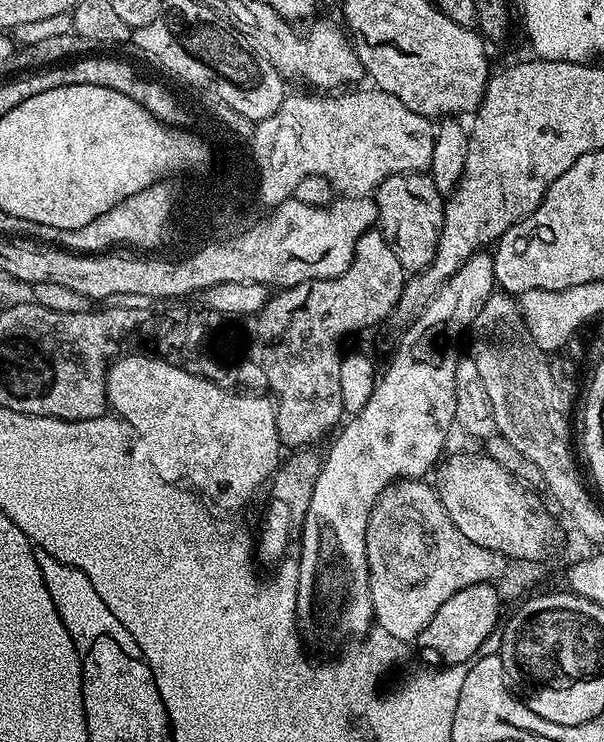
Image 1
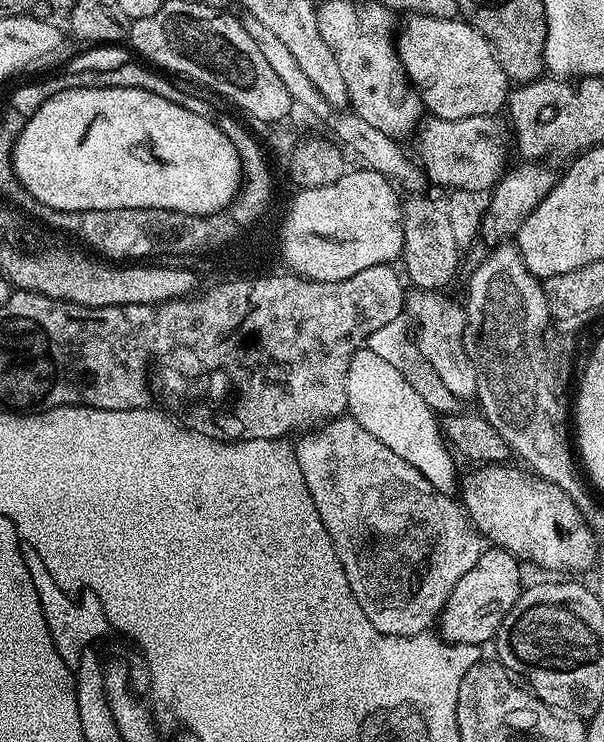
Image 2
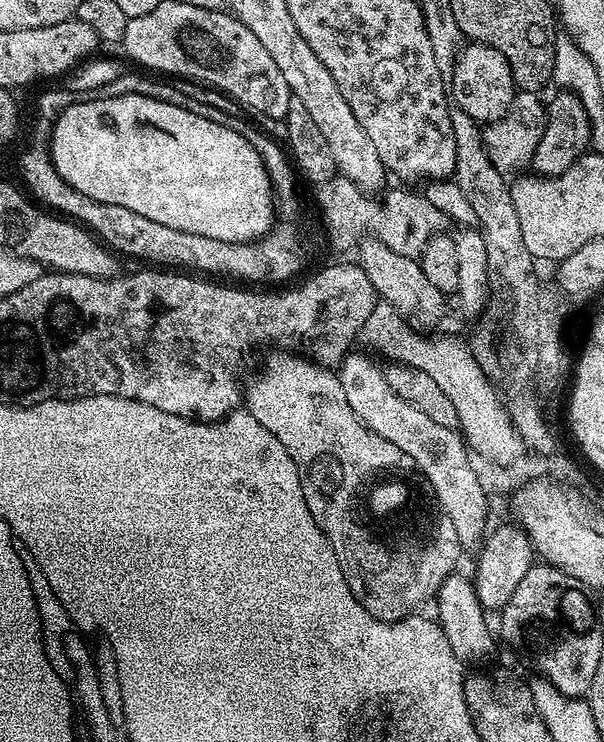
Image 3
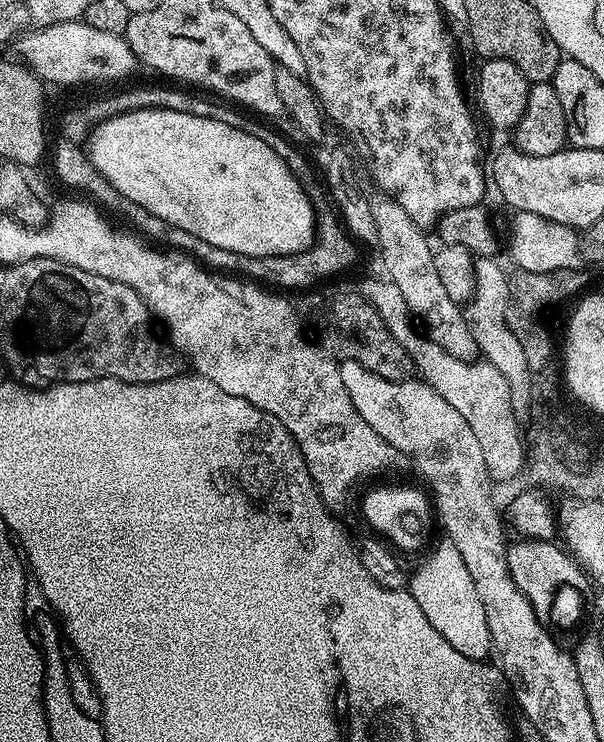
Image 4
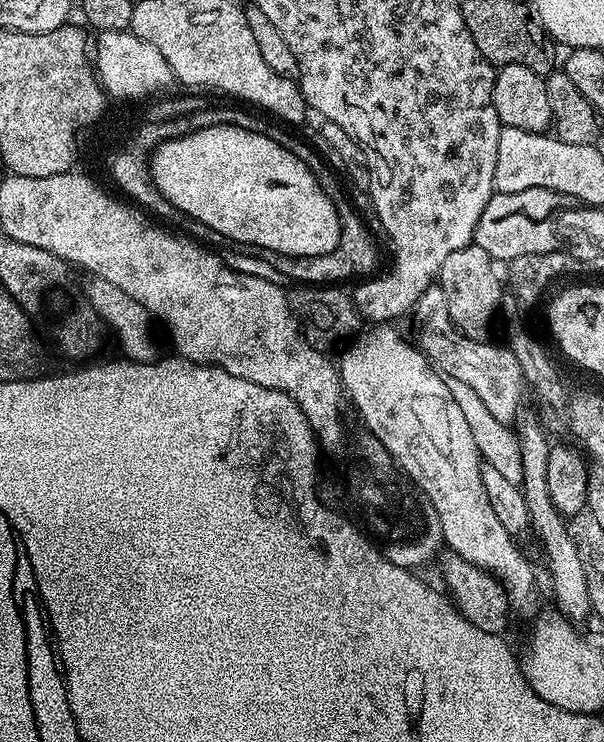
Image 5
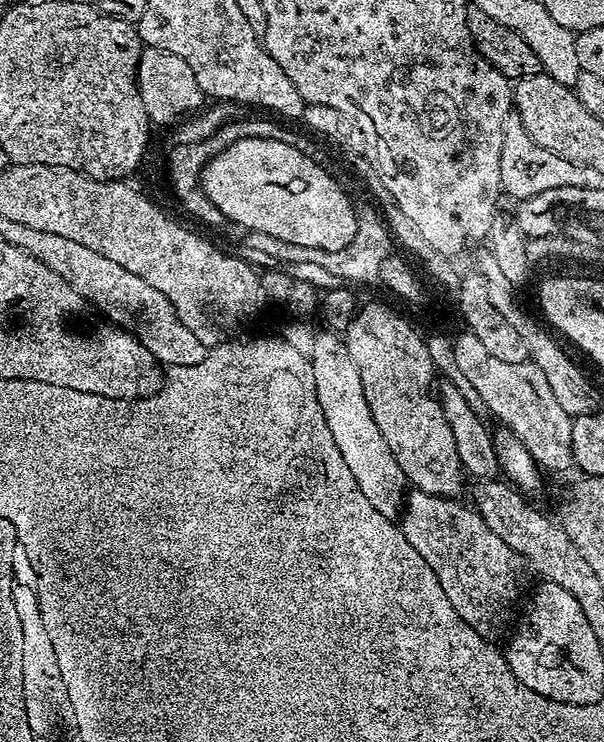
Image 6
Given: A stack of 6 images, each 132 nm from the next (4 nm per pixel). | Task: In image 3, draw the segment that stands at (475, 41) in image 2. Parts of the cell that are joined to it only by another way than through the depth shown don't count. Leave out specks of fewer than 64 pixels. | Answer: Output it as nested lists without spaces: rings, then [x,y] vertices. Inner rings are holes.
[[[468,42],[460,48],[450,79],[450,100],[477,122],[491,122],[508,113],[508,107],[516,97],[517,87],[510,74],[510,66],[498,50],[489,44]]]

